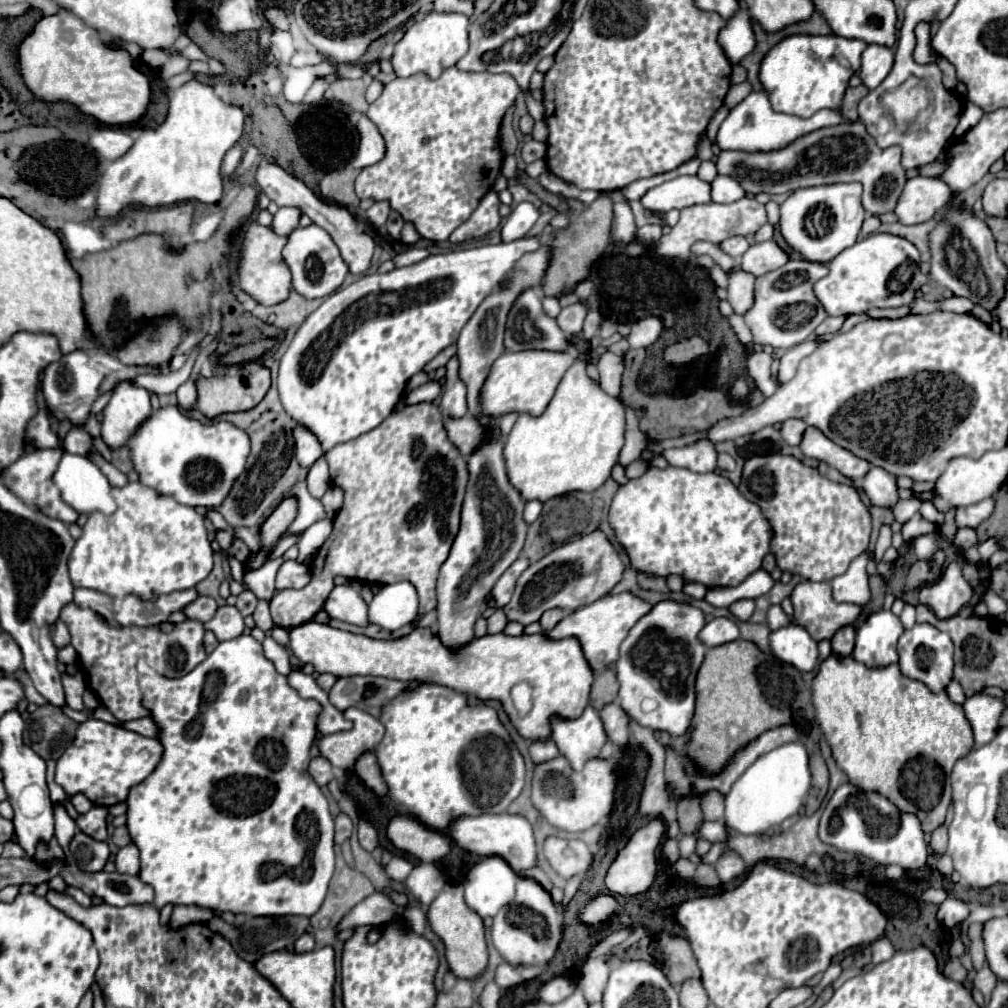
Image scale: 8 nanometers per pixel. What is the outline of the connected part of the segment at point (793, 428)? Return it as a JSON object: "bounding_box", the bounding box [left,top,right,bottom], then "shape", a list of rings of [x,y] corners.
{"bounding_box":[781,419,807,445],"shape":[[[787,419],[783,423],[783,427],[781,427],[781,437],[789,445],[799,445],[805,429],[807,429],[805,421],[801,421],[801,419]]]}

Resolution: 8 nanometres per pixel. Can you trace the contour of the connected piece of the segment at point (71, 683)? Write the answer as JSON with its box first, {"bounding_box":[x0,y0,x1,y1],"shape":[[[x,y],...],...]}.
{"bounding_box":[63,673,85,711],"shape":[[[63,673],[63,689],[65,689],[65,703],[75,709],[75,711],[83,711],[83,693],[85,693],[85,677],[83,673],[77,673],[75,677],[69,677],[67,673]]]}

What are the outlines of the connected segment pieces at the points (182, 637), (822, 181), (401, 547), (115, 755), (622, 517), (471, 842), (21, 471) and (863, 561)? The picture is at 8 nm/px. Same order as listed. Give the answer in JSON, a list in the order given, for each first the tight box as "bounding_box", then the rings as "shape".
[{"bounding_box":[59,603,207,721],"shape":[[[69,603],[61,611],[59,619],[65,621],[65,625],[71,631],[71,645],[77,651],[77,665],[87,677],[87,687],[119,721],[133,721],[149,715],[149,711],[141,705],[141,693],[137,689],[135,675],[131,675],[133,651],[165,677],[183,677],[185,673],[189,673],[189,669],[195,669],[207,657],[203,649],[205,625],[195,619],[185,619],[177,623],[169,633],[165,633],[157,625],[115,625],[113,621],[101,619],[91,609],[79,609],[75,603]]]},{"bounding_box":[717,121,907,217],"shape":[[[861,121],[817,129],[793,141],[793,145],[779,149],[777,153],[721,151],[717,157],[717,171],[721,175],[737,179],[749,195],[761,191],[769,195],[791,193],[801,187],[827,185],[837,181],[859,181],[863,185],[863,207],[869,215],[875,217],[895,211],[907,183],[907,175],[901,165],[901,147],[895,145],[881,149]]]},{"bounding_box":[271,403,467,629],"shape":[[[427,403],[409,405],[399,413],[387,417],[377,429],[371,431],[371,439],[365,445],[365,453],[361,457],[347,455],[347,443],[333,447],[327,451],[327,463],[331,471],[331,479],[345,493],[345,501],[337,517],[333,519],[333,533],[323,543],[315,559],[311,561],[311,583],[299,591],[279,591],[271,599],[271,617],[277,627],[293,629],[307,621],[311,621],[321,609],[325,599],[333,589],[333,577],[355,577],[363,583],[399,583],[409,581],[419,595],[419,613],[413,625],[419,625],[425,613],[429,613],[435,605],[435,583],[441,565],[449,555],[449,547],[459,529],[459,511],[467,485],[467,467],[463,455],[457,447],[447,439],[443,419],[433,413],[433,407]]]},{"bounding_box":[55,719,161,807],"shape":[[[89,719],[79,725],[77,735],[69,749],[59,757],[55,769],[55,781],[65,793],[85,793],[95,805],[111,807],[127,799],[127,791],[141,783],[161,759],[161,743],[157,739],[143,737],[127,731],[119,725]]]},{"bounding_box":[609,467,771,587],"shape":[[[667,467],[663,471],[647,469],[643,477],[621,485],[611,503],[609,525],[613,527],[617,541],[629,553],[631,565],[637,571],[661,577],[679,573],[685,581],[699,581],[707,587],[735,587],[743,583],[761,567],[763,557],[769,553],[771,539],[771,529],[761,509],[741,497],[737,487],[727,477],[717,473],[701,475],[679,467]]]},{"bounding_box":[447,813,537,875],"shape":[[[509,813],[461,815],[449,823],[447,835],[467,853],[473,853],[479,857],[489,857],[489,855],[505,857],[505,861],[511,865],[511,869],[519,875],[523,875],[523,871],[527,871],[531,867],[537,867],[537,845],[535,845],[535,837],[533,837],[533,827],[521,815],[509,815]]]},{"bounding_box":[1,449,77,525],"shape":[[[39,449],[39,451],[29,451],[25,453],[25,457],[19,457],[9,469],[5,469],[1,473],[5,485],[19,497],[23,499],[27,505],[35,505],[41,509],[41,513],[59,519],[67,525],[75,523],[77,519],[77,511],[69,509],[69,505],[65,505],[65,501],[61,499],[61,493],[57,489],[57,485],[53,485],[53,473],[57,469],[57,461],[61,459],[61,449]]]},{"bounding_box":[831,551,871,605],"shape":[[[871,551],[861,553],[843,575],[831,579],[835,601],[855,603],[855,605],[867,605],[869,603],[871,591],[869,591],[869,575],[865,571],[869,557],[871,557]]]}]

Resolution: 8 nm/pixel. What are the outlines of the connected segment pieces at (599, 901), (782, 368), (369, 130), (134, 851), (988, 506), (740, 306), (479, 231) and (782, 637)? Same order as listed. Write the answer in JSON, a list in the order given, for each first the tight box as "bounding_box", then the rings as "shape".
[{"bounding_box":[581,895,617,923],"shape":[[[605,895],[605,897],[597,897],[593,899],[581,913],[581,921],[585,923],[601,923],[601,921],[607,921],[607,917],[615,911],[617,903],[611,895]]]},{"bounding_box":[777,339,821,385],"shape":[[[809,339],[809,341],[805,341],[805,343],[795,345],[795,347],[791,347],[789,351],[785,351],[785,355],[779,359],[781,365],[779,365],[779,373],[777,373],[777,383],[779,383],[779,385],[785,385],[789,379],[793,379],[799,361],[801,361],[803,357],[811,355],[819,345],[821,345],[821,341]]]},{"bounding_box":[355,115,385,169],"shape":[[[361,115],[361,119],[357,121],[355,127],[359,131],[359,149],[355,155],[355,167],[363,169],[367,165],[377,163],[383,157],[385,143],[381,141],[377,127],[373,125],[373,121],[367,115]]]},{"bounding_box":[115,843,141,875],"shape":[[[129,843],[125,847],[119,849],[117,853],[117,859],[115,859],[115,865],[117,865],[117,871],[119,873],[129,873],[129,875],[137,875],[139,869],[141,869],[141,857],[139,857],[139,849]]]},{"bounding_box":[955,499,995,527],"shape":[[[985,499],[985,501],[979,501],[977,505],[969,505],[965,509],[957,509],[955,523],[959,527],[979,527],[985,519],[991,517],[993,509],[995,509],[995,501],[993,499]]]},{"bounding_box":[727,269,755,315],"shape":[[[737,269],[729,275],[729,287],[727,287],[727,301],[731,303],[733,311],[737,315],[745,315],[755,301],[755,277],[751,273],[745,273]]]},{"bounding_box":[449,191,501,243],"shape":[[[489,191],[479,207],[475,209],[475,213],[469,217],[469,221],[465,221],[463,225],[459,225],[449,241],[451,243],[461,243],[461,241],[467,241],[467,239],[479,239],[479,237],[485,237],[489,235],[491,231],[495,231],[501,223],[501,215],[499,215],[499,195],[495,191]]]},{"bounding_box":[769,623,819,673],"shape":[[[795,623],[773,631],[769,637],[769,643],[777,659],[791,663],[799,671],[809,673],[809,671],[815,671],[819,665],[817,641]]]}]

